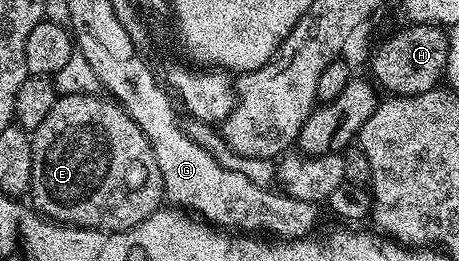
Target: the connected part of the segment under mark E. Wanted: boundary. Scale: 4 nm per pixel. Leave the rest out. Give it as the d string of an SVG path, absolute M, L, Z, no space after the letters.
M101 94L58 95L51 114L31 134L31 182L27 196L36 211L58 224L122 232L162 207L165 187L151 142L120 104Z

